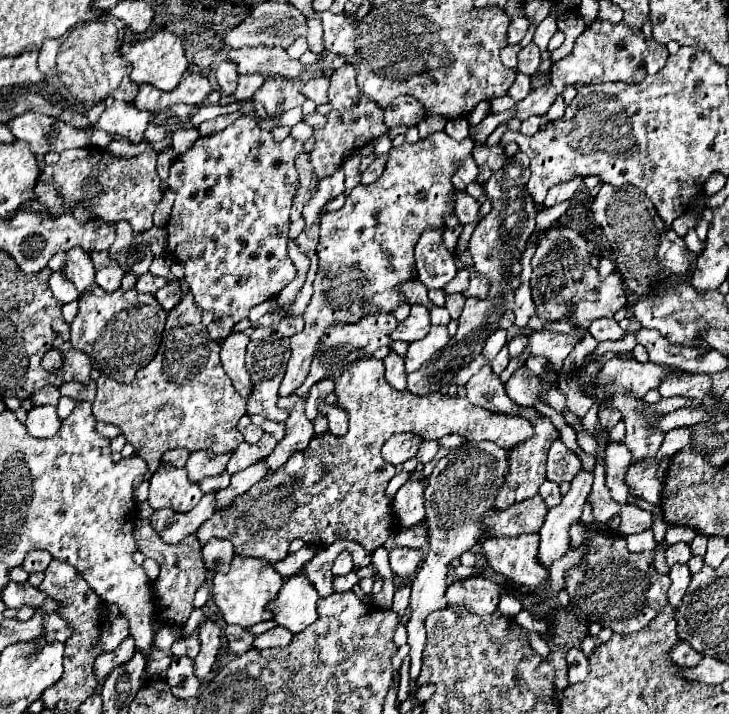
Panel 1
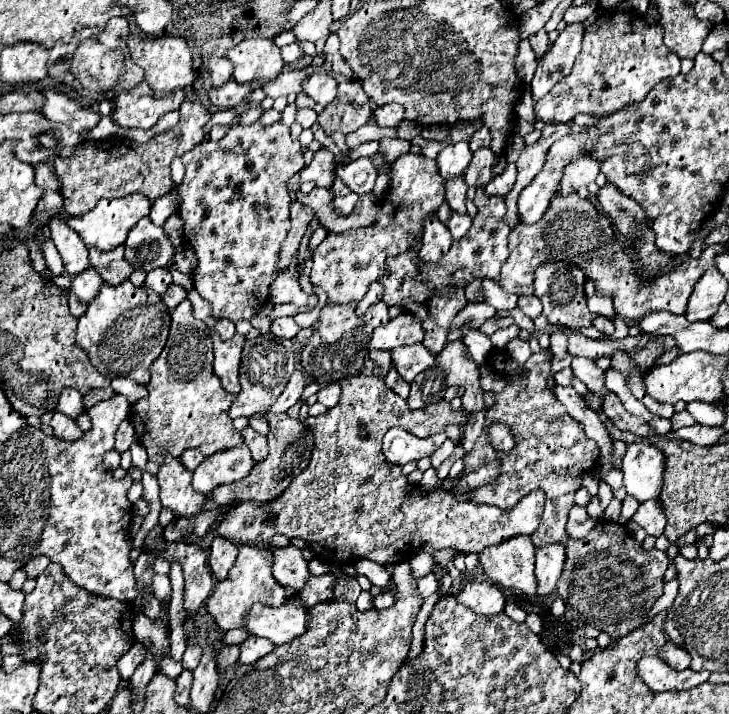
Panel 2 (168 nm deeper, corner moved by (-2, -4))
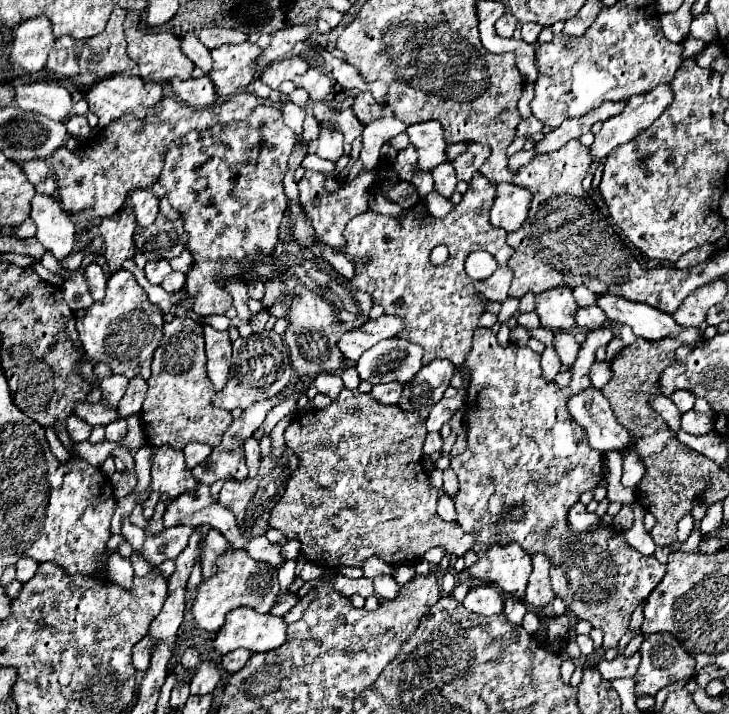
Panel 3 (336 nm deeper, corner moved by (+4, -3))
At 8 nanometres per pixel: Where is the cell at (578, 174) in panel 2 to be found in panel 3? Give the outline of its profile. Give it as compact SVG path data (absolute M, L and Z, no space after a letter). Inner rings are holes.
M670 83L658 85L644 95L630 97L628 107L620 115L610 117L604 123L602 131L596 135L596 141L590 147L594 159L606 157L614 147L634 139L638 133L650 127L650 123L654 123L666 111L666 107L670 107L672 101L674 93Z

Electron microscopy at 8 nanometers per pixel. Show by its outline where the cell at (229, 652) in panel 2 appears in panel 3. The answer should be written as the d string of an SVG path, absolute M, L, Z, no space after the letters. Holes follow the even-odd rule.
M204 663L200 665L198 673L194 675L192 683L190 683L190 695L206 695L212 693L216 689L220 681L220 671L216 667L216 663Z

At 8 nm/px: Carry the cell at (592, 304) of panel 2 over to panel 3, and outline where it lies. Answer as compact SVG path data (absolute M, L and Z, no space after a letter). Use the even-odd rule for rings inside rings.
M610 327L590 331L580 345L578 357L570 369L572 381L568 387L558 387L554 381L546 381L540 371L540 355L530 347L518 347L516 343L500 345L492 329L476 329L472 337L472 351L466 355L466 367L472 371L466 399L468 417L468 449L452 459L452 469L458 475L460 491L454 497L458 525L464 533L476 537L474 551L484 555L492 545L518 543L528 553L544 553L552 561L552 589L556 597L562 597L566 607L578 617L590 621L592 627L604 631L604 649L618 645L620 637L628 631L634 609L648 599L650 591L662 581L666 567L656 557L646 557L628 547L624 539L608 537L604 529L588 531L584 537L574 535L568 529L568 511L580 499L580 493L590 491L604 479L602 453L592 449L586 439L586 431L566 411L566 399L574 391L590 385L588 369L594 363L598 347L608 345L614 331ZM510 507L524 507L524 517L518 521L502 521L502 513Z

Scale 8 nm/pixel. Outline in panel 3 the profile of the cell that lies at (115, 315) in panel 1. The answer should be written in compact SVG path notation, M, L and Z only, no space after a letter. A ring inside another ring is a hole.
M124 269L110 277L106 297L102 301L94 301L94 305L86 311L86 317L76 321L86 355L96 363L106 363L112 373L122 373L128 379L150 377L152 355L162 339L162 327L162 309L148 301L146 291L136 283L134 275Z

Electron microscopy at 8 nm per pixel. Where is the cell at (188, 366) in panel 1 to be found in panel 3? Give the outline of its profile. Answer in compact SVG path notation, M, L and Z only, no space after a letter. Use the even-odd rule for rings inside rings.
M172 319L164 325L162 341L154 351L152 377L148 379L146 401L140 411L148 443L152 447L170 445L174 449L184 449L192 441L212 447L220 445L224 431L232 423L232 415L230 411L214 409L210 403L212 397L214 387L206 375L202 325L192 319Z

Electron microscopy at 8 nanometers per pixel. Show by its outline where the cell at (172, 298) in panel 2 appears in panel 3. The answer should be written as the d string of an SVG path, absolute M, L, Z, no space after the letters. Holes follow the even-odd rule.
M174 271L174 273L170 273L160 285L162 285L168 293L174 293L174 291L180 291L180 289L184 287L184 283L186 283L186 275Z

